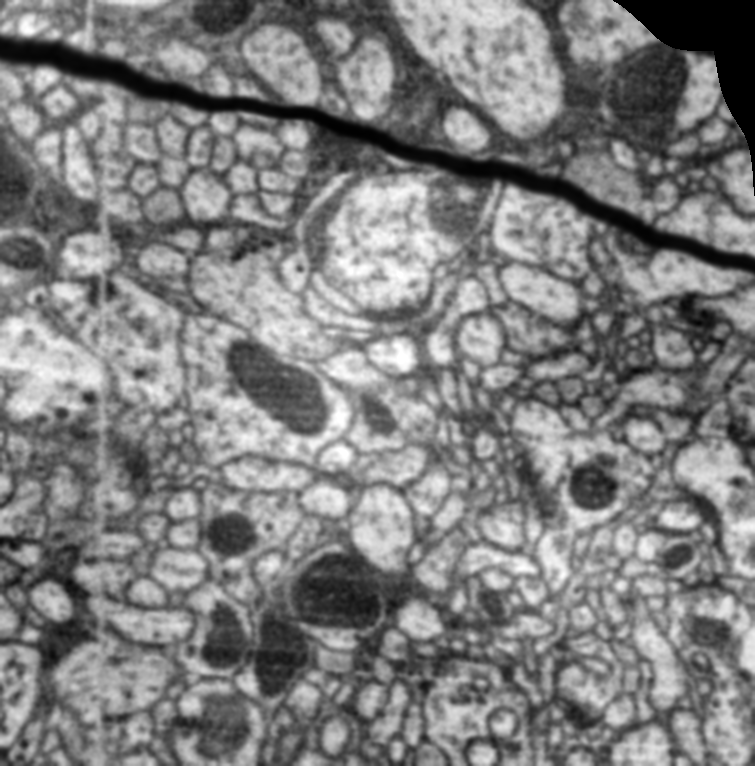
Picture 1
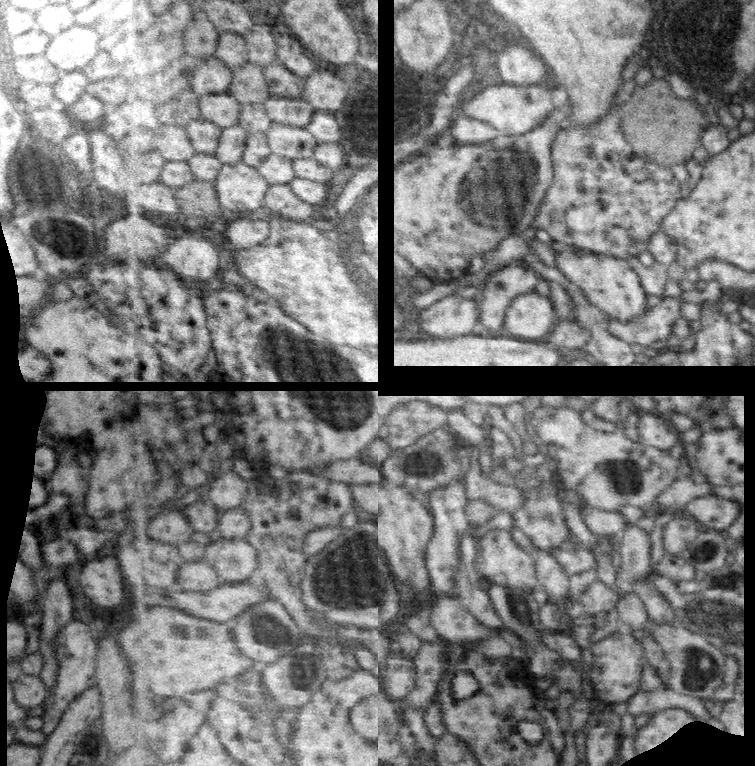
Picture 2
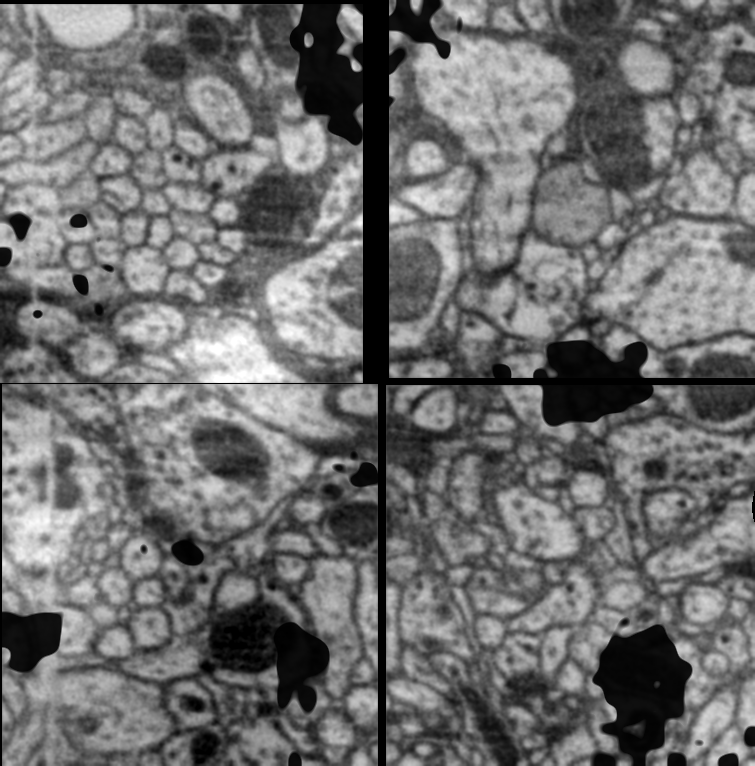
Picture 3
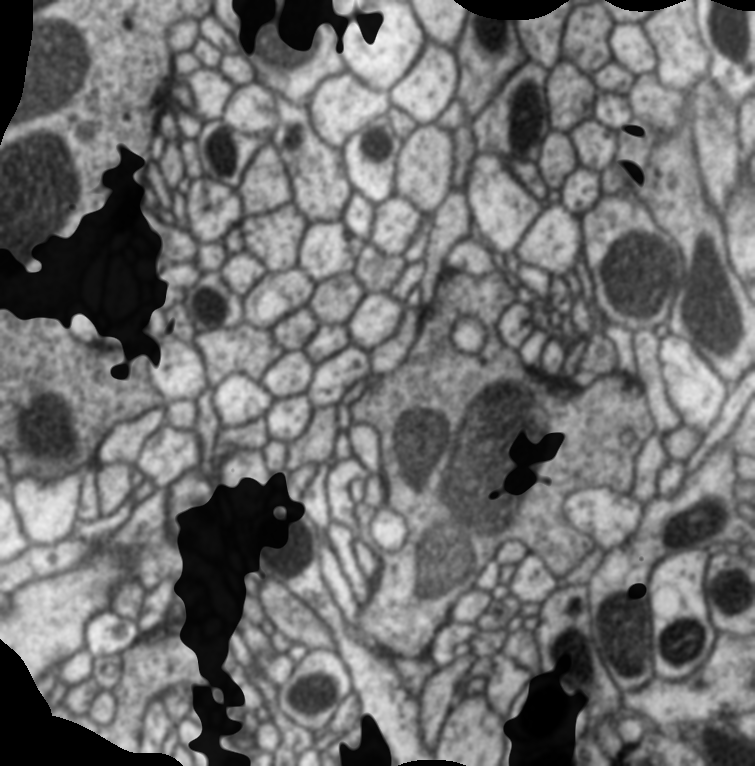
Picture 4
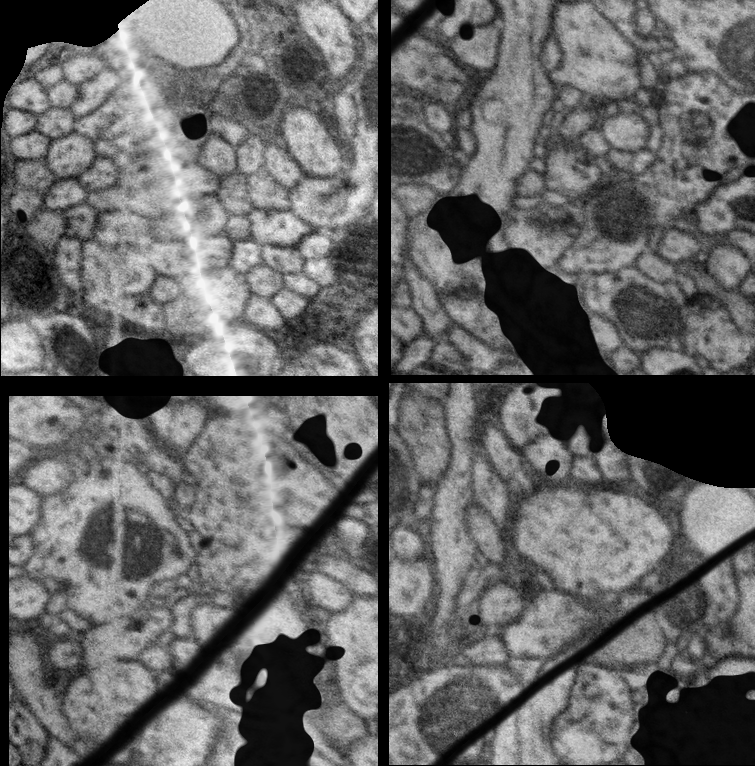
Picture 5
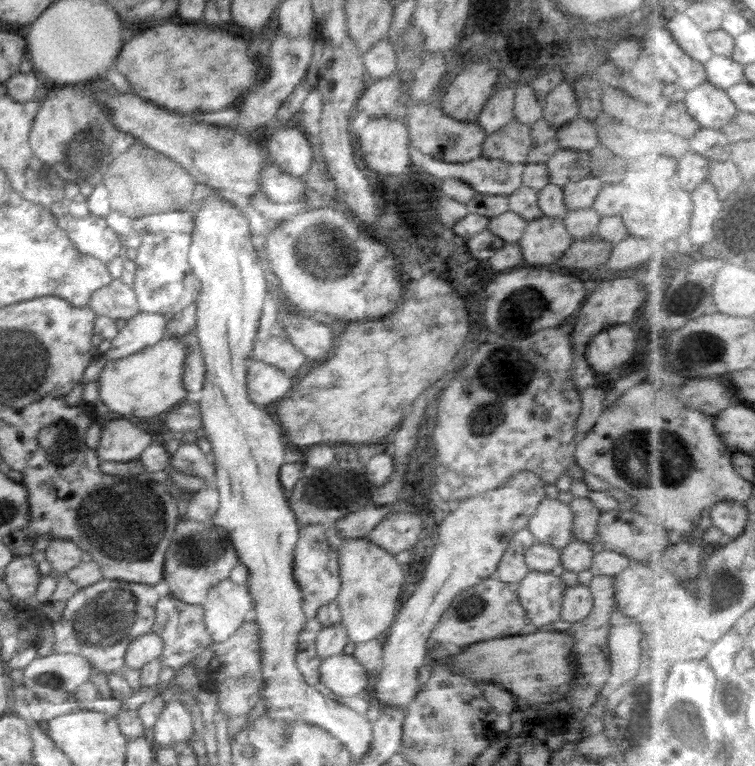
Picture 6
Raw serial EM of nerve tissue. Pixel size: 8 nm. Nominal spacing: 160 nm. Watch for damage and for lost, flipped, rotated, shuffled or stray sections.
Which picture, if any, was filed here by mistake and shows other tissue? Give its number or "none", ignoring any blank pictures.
4

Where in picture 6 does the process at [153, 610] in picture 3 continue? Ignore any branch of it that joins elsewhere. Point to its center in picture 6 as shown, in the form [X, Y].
[540, 594]

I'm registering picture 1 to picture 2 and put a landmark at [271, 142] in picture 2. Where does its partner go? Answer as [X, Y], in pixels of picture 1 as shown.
[242, 158]

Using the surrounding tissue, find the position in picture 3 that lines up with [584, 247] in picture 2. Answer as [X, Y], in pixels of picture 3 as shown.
[493, 330]

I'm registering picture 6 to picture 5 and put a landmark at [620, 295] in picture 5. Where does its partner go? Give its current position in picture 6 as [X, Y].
[124, 606]

